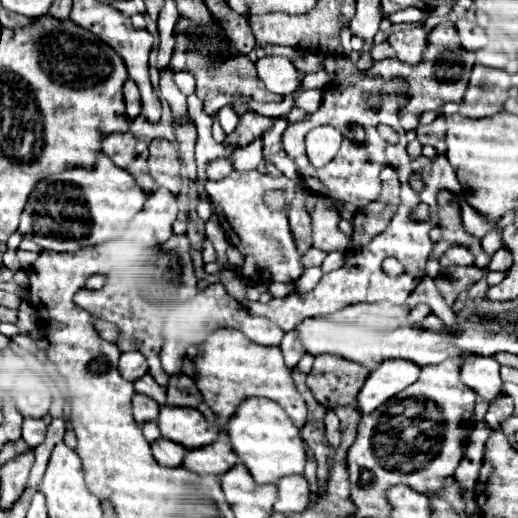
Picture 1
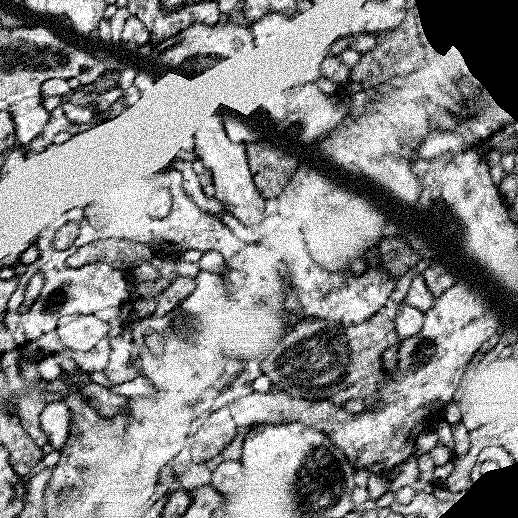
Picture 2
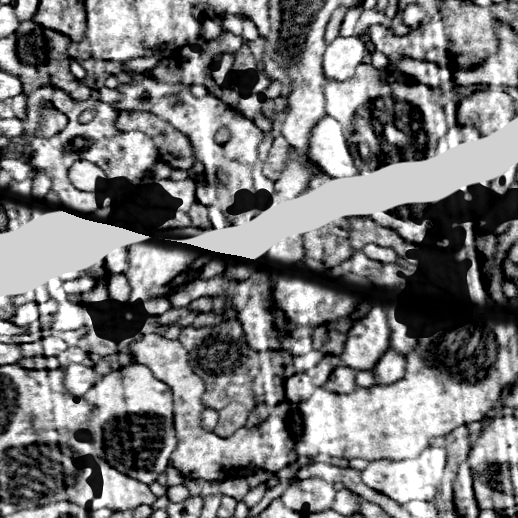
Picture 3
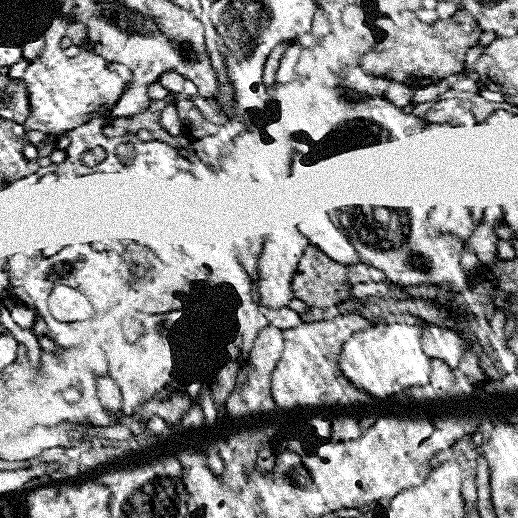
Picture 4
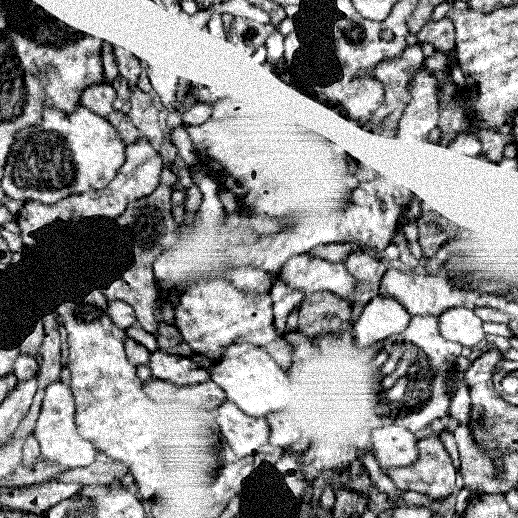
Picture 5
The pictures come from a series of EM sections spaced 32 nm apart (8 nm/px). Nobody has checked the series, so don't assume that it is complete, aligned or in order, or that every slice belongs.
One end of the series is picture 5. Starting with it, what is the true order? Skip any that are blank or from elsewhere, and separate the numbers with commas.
5, 3, 1, 4, 2

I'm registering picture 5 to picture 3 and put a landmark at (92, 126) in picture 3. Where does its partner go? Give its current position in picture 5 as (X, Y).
(377, 44)

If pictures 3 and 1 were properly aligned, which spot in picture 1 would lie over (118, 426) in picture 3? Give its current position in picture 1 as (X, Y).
(72, 193)

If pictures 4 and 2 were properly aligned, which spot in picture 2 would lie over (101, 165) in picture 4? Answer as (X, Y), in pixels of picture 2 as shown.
(77, 240)

